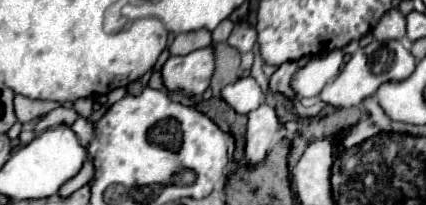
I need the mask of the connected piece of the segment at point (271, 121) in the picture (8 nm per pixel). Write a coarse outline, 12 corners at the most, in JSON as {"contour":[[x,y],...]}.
{"contour":[[271,106],[249,112],[245,166],[260,164],[280,140]]}

